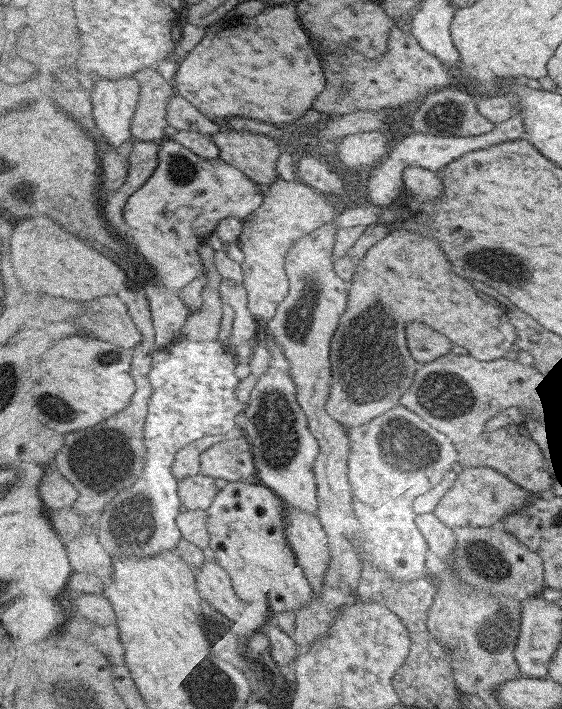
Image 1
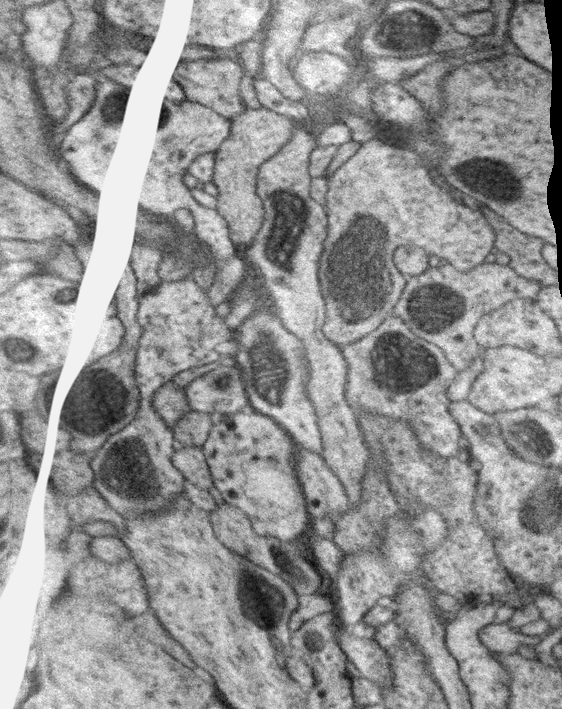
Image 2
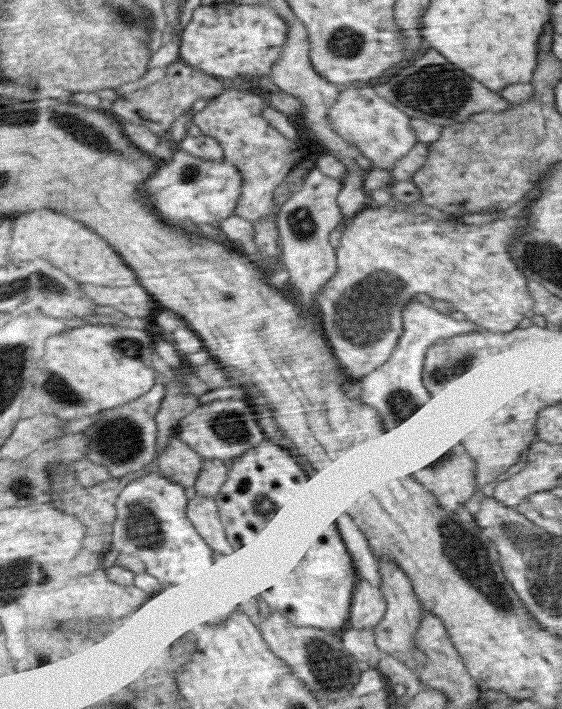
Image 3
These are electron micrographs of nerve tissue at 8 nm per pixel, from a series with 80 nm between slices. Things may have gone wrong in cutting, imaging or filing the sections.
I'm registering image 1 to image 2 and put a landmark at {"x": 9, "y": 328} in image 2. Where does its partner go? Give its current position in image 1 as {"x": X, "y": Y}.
{"x": 47, "y": 384}

